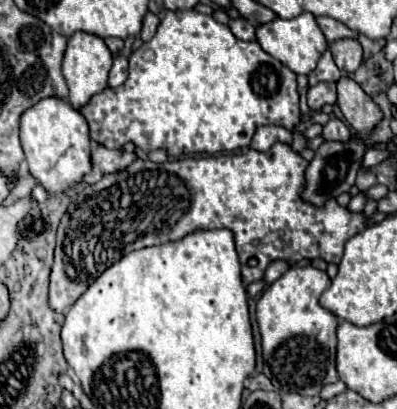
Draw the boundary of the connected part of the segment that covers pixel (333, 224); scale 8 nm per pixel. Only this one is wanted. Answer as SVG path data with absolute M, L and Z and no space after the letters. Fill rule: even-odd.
M275 143L267 153L247 149L235 155L187 157L161 165L151 163L149 159L137 159L127 169L109 173L95 185L87 185L71 201L57 229L55 261L49 279L51 309L57 313L67 313L69 307L89 289L89 285L127 253L151 245L179 241L199 229L229 229L233 233L245 285L259 281L267 265L277 259L285 259L291 265L301 259L323 259L337 265L343 257L343 247L347 239L365 229L365 217L363 213L347 211L335 199L327 201L327 207L321 207L321 211L313 205L305 205L305 201L301 201L301 189L305 185L305 165L307 161L289 145ZM249 257L257 257L259 265L249 267Z

